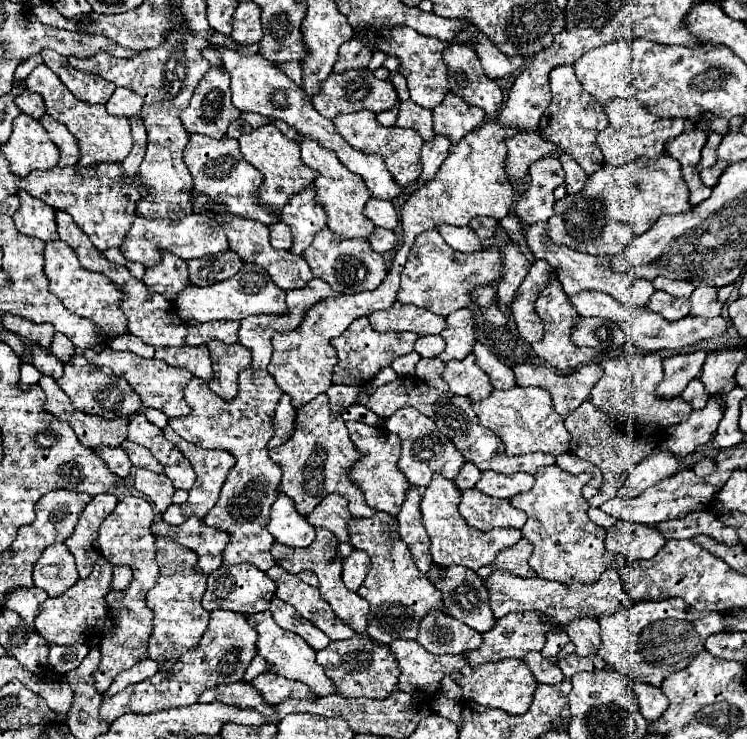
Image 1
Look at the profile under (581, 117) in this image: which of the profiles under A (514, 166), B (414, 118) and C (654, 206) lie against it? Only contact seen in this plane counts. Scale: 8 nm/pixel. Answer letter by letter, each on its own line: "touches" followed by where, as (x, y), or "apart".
A: touches (548, 140)
B: apart
C: touches (597, 169)

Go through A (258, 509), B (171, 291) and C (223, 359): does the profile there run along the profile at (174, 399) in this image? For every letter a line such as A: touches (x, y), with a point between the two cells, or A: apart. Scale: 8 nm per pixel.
A: touches (184, 401)
B: apart
C: apart

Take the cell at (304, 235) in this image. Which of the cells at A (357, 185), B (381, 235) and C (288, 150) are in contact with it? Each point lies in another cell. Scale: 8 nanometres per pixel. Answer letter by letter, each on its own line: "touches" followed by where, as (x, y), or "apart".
A: touches (319, 203)
B: apart
C: touches (294, 195)

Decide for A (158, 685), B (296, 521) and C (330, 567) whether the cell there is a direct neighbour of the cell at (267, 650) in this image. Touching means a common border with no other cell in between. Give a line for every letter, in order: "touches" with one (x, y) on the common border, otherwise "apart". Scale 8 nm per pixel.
A: touches (255, 630)
B: apart
C: apart

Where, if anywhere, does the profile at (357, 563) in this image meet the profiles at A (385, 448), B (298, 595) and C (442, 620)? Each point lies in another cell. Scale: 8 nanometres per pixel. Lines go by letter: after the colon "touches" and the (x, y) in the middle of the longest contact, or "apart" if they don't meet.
A: apart
B: apart
C: apart

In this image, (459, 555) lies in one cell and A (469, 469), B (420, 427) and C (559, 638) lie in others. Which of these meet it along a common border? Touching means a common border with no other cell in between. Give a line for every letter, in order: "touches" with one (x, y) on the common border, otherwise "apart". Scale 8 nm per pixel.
A: touches (456, 486)
B: touches (440, 475)
C: apart

